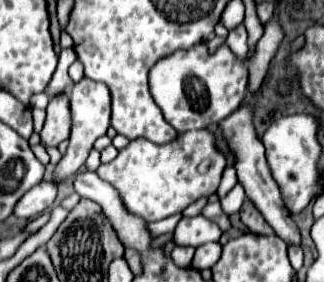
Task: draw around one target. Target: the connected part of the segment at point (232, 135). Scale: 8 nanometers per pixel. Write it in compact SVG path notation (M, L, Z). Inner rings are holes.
M242 107L238 111L234 111L230 117L226 117L220 127L224 129L224 137L228 141L228 145L232 147L234 155L236 155L236 175L238 181L244 185L246 189L246 197L254 201L254 205L260 209L260 213L264 215L266 223L274 229L274 233L286 241L288 245L300 245L302 237L298 231L298 225L292 217L288 217L288 209L284 209L284 199L280 197L280 189L276 187L276 181L272 181L272 173L268 169L266 157L264 157L264 145L262 141L256 137L254 127L252 127L252 111L250 107Z

